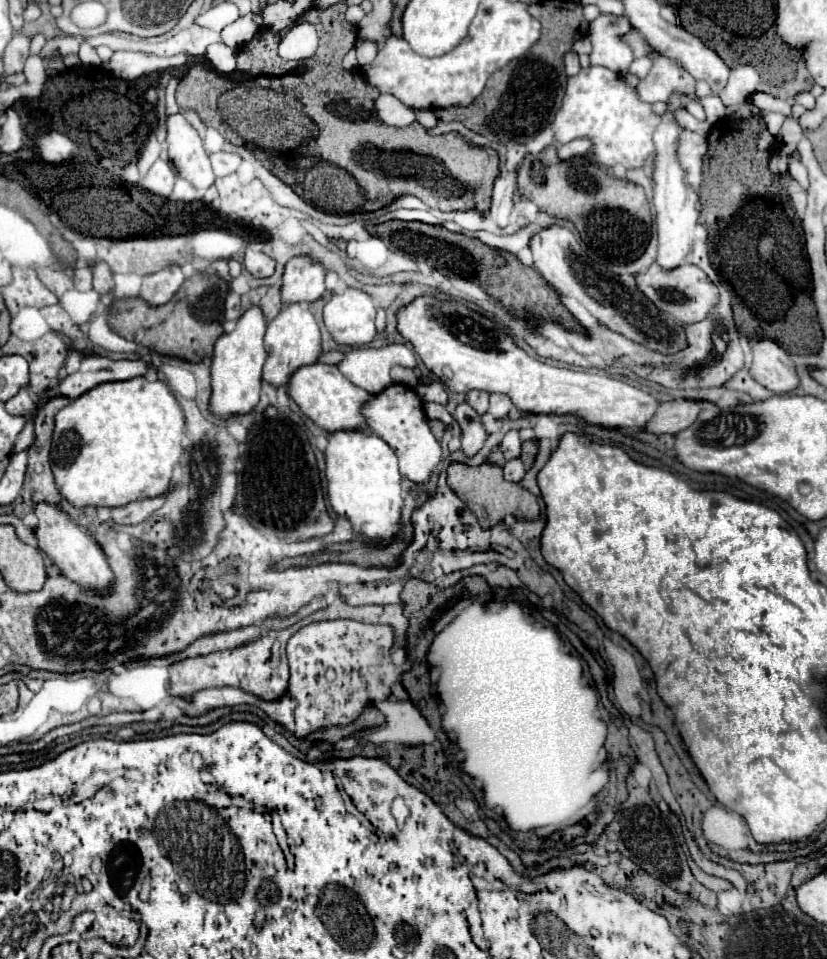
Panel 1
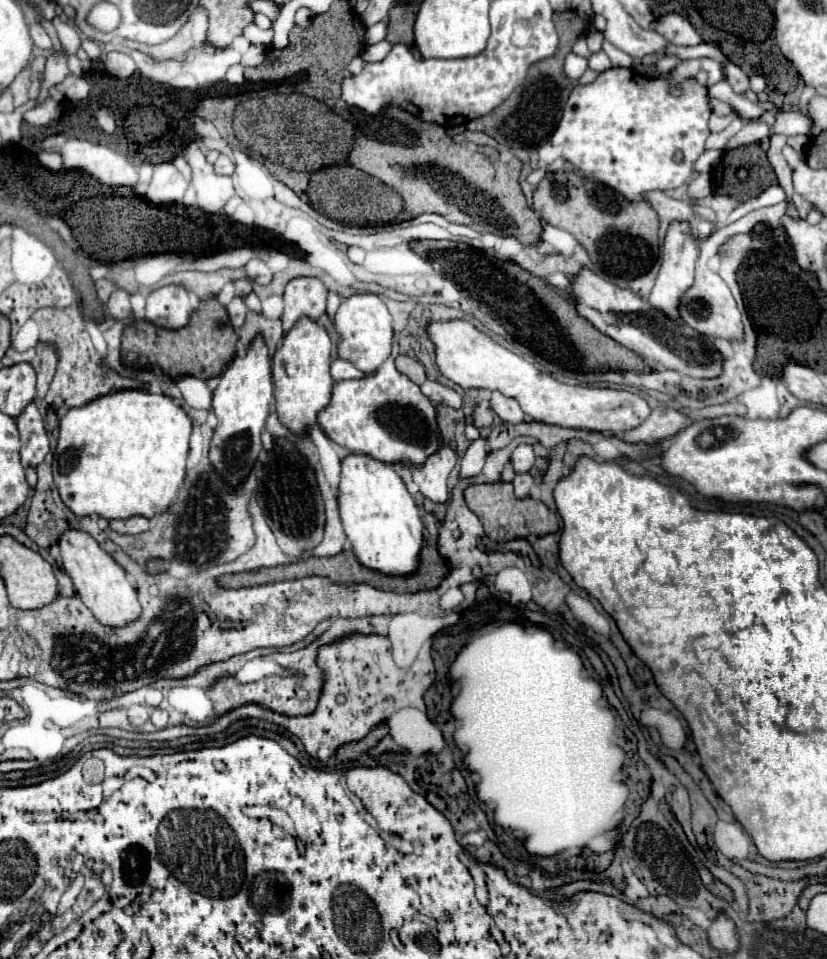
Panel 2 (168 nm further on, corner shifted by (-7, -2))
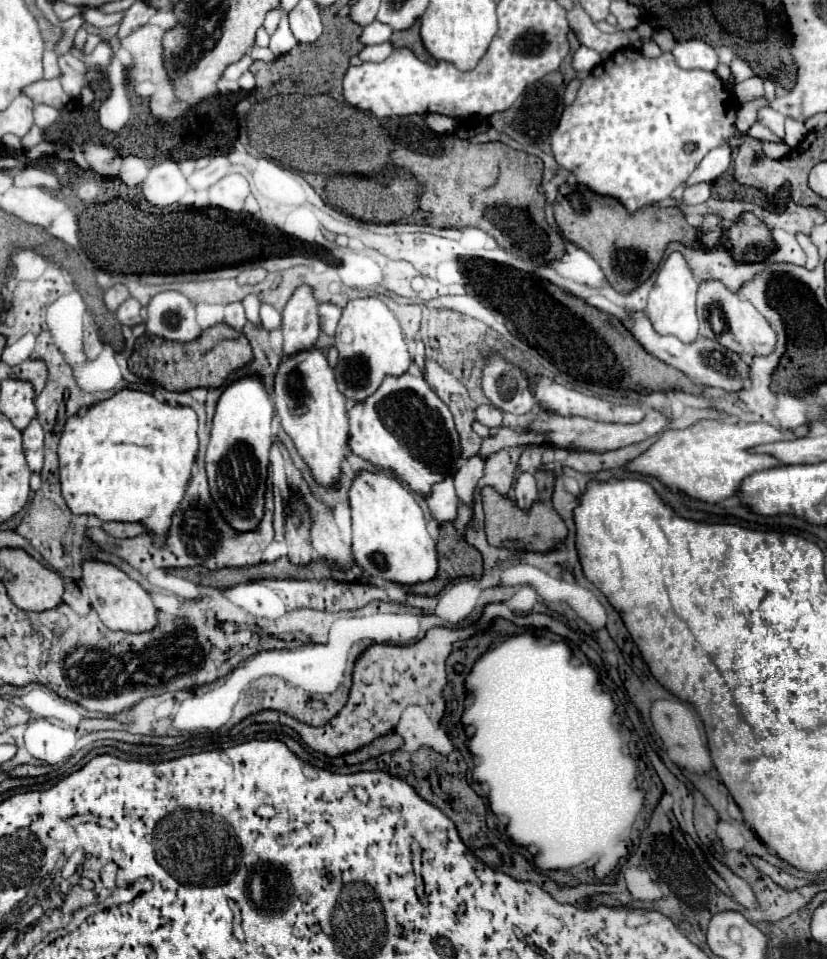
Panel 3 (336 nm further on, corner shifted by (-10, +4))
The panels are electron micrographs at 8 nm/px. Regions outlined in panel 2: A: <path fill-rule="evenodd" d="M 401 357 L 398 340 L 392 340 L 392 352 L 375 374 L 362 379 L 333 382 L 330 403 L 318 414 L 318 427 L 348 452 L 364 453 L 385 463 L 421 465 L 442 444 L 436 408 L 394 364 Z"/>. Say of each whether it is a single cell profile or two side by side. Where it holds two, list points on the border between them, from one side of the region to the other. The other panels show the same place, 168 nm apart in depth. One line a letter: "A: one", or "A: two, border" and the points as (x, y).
A: one

